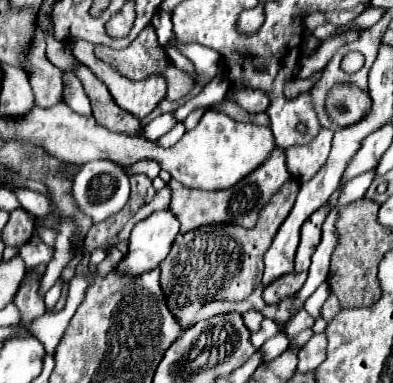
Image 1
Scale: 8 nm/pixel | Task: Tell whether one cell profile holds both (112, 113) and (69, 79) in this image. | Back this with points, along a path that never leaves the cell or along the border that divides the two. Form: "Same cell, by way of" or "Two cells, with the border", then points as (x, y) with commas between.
Two cells, with the border (76, 75), (80, 79), (80, 82), (82, 83), (82, 86), (84, 87), (84, 90), (86, 91), (88, 98), (90, 99), (93, 117)

